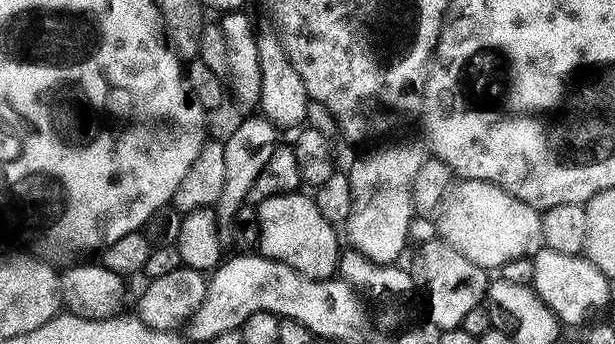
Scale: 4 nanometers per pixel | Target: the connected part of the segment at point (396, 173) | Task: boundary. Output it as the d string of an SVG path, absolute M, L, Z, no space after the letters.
M389 143L387 146L377 147L375 150L377 152L372 152L369 156L364 156L361 160L356 160L352 164L352 168L349 167L347 169L348 177L350 178L350 190L352 191L352 213L350 214L350 218L348 219L348 223L346 225L346 231L348 231L348 236L346 232L346 240L348 240L353 249L358 251L364 255L368 260L374 261L376 264L396 264L399 261L399 256L403 254L404 247L410 244L409 239L409 230L412 217L414 215L414 209L412 206L412 187L414 186L414 178L418 178L418 170L422 170L422 162L426 158L426 152L423 147L420 148L416 144L392 144Z

